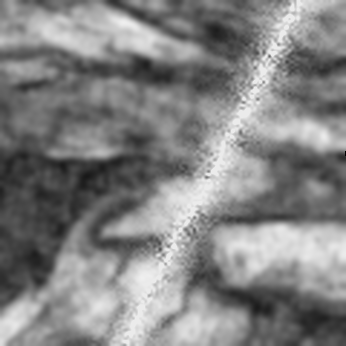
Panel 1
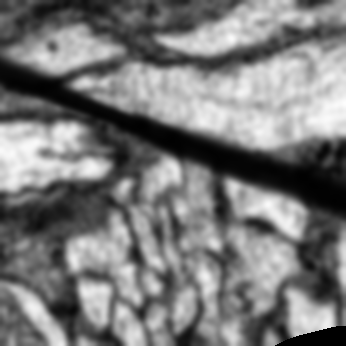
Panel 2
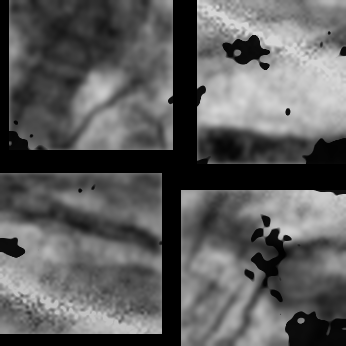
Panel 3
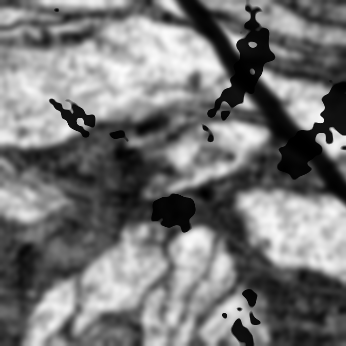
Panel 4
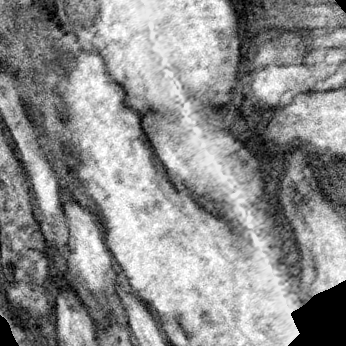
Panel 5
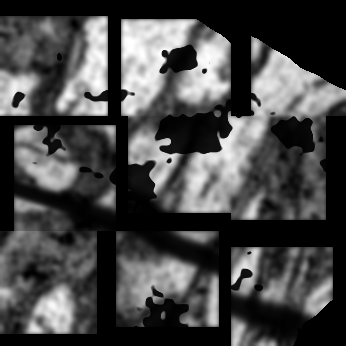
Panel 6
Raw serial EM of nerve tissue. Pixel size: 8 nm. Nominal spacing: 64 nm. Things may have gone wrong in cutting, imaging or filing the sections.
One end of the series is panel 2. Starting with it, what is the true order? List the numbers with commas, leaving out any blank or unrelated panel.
2, 3, 1, 6, 4, 5

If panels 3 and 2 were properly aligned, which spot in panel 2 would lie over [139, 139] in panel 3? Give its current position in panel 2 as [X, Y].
[246, 283]

